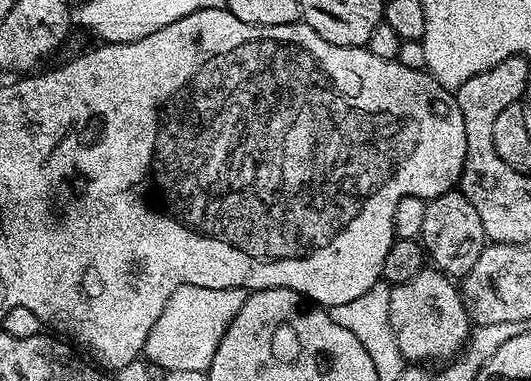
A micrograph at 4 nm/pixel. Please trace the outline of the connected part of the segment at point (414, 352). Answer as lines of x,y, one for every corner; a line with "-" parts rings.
434,267
422,268
407,282
401,282
390,290
387,298
387,318
397,339
397,347
407,363
446,363
452,360
467,344
473,328
473,322
467,316
467,308
463,306
460,286

